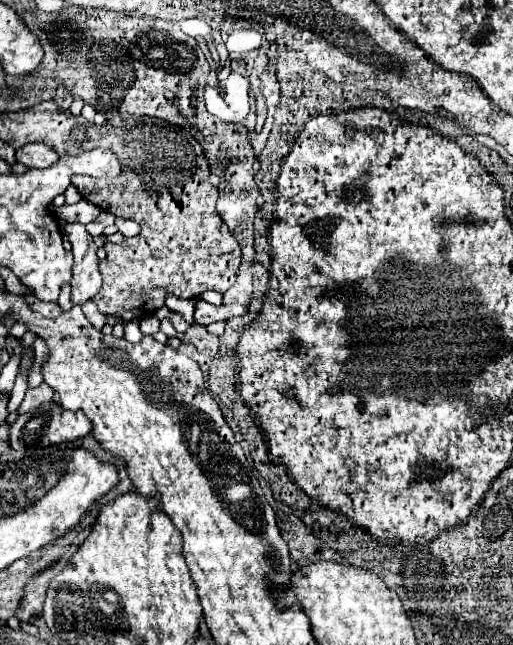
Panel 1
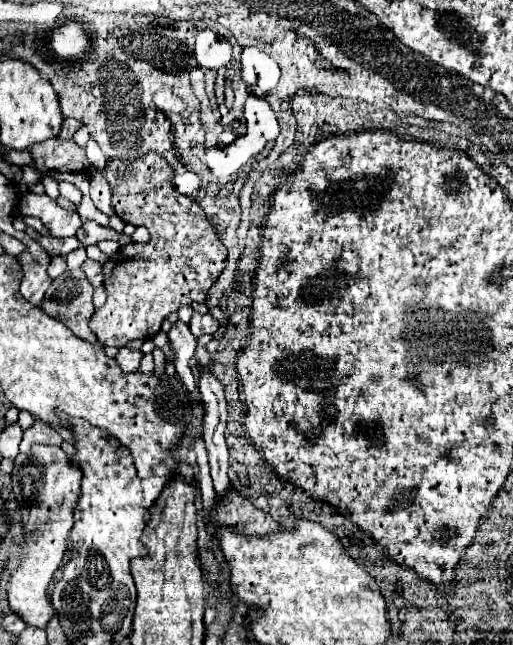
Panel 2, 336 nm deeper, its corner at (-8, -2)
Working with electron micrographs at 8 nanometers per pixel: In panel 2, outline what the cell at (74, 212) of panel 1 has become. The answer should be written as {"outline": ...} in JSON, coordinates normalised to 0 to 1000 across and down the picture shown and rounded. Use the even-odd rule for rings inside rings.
{"outline":[[[55,298],[39,313],[39,329],[47,335],[78,338],[86,344],[86,350],[97,353],[97,363],[113,366],[113,369],[144,366],[152,360],[152,353],[160,350],[160,338],[152,335],[152,329],[136,329],[136,326],[117,322],[90,301],[74,304],[66,298]]]}

